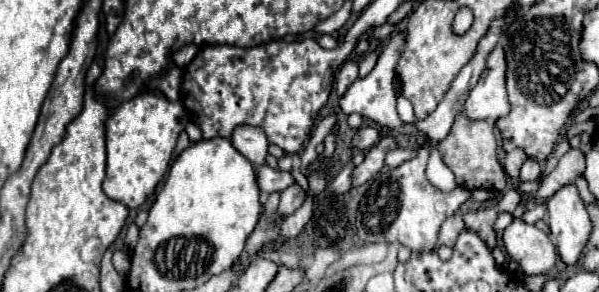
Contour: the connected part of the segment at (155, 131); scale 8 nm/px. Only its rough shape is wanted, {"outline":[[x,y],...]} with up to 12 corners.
{"outline":[[142,93],[106,121],[104,193],[138,209],[188,117]]}

